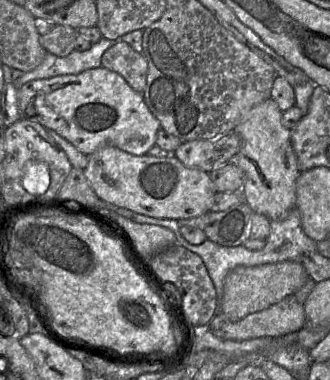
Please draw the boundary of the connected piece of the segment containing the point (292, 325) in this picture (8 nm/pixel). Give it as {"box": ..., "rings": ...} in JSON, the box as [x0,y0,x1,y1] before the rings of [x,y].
{"box":[209,294,306,341],"rings":[[[292,294],[237,321],[229,320],[218,310],[209,328],[219,339],[242,341],[260,337],[280,337],[297,332],[306,325],[304,304],[299,303]]]}

